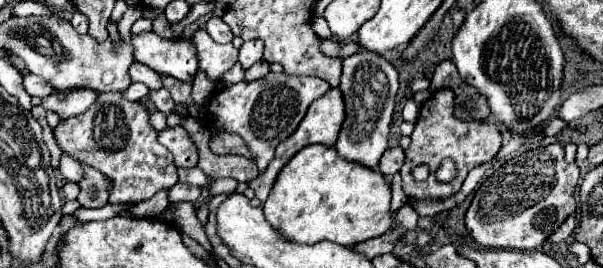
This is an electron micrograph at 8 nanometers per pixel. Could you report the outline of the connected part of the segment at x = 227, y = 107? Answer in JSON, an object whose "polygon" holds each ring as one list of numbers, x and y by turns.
{"polygon":[[269,72,265,78,253,84,239,82,225,90,219,90,211,98,207,112,211,112,213,122,223,124,227,132,235,132,247,142,249,150,257,158,257,166,261,172,273,160,277,144,297,130,309,104,323,96,329,88,331,86,317,76,291,76,285,72,281,74]]}

